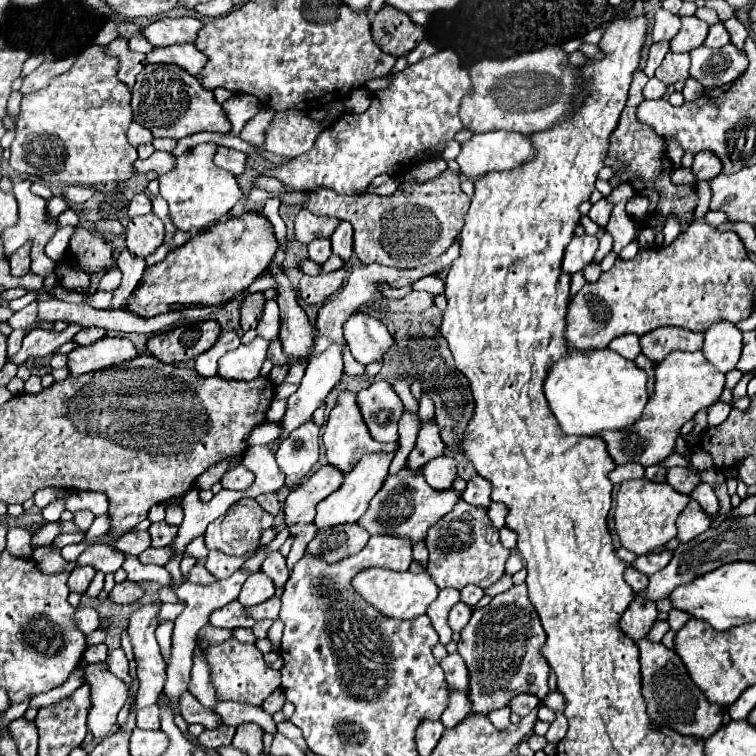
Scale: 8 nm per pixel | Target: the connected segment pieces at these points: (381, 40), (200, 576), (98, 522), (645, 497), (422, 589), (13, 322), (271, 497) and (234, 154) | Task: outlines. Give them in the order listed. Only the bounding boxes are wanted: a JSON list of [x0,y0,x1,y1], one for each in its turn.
[[372,7,424,57],[188,563,216,583],[83,514,111,541],[614,479,690,555],[352,569,438,619],[8,303,46,329],[256,493,280,515],[214,147,246,175]]

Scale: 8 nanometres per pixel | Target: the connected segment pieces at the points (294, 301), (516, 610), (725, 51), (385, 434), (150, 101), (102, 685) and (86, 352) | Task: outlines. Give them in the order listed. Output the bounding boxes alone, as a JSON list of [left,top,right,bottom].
[[268,263,312,361],[458,585,548,715],[690,43,748,89],[356,381,404,441],[132,63,232,139],[84,663,128,739],[68,337,138,377]]

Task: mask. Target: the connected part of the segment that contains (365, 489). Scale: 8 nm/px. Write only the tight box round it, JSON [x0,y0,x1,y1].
[316,453,394,531]

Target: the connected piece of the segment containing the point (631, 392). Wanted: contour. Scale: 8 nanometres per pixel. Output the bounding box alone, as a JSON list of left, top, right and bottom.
[544,349,648,435]

